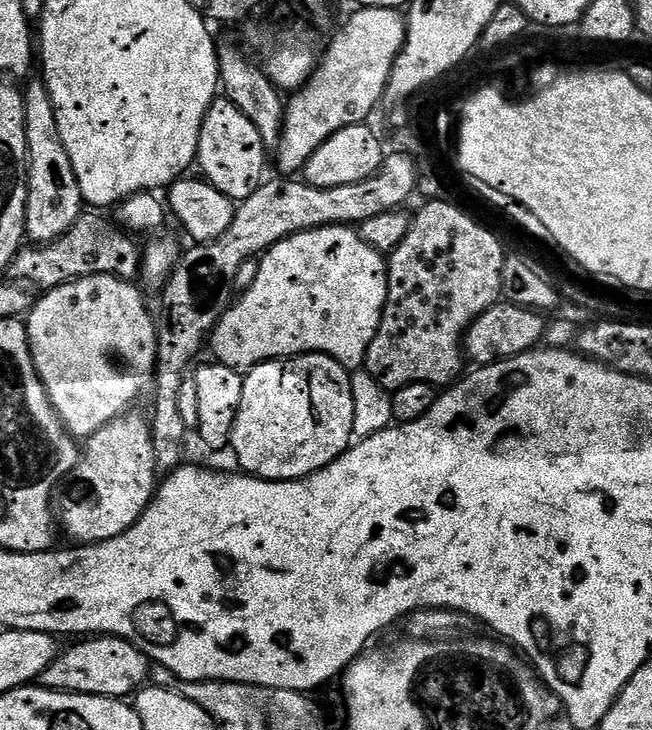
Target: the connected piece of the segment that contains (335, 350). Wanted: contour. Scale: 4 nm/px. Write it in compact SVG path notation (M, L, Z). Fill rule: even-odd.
M332 224L328 228L315 228L309 232L299 232L293 236L287 236L282 242L278 242L267 252L259 257L260 269L258 270L258 278L254 278L254 282L250 287L243 289L239 293L240 301L233 303L226 311L224 317L216 324L216 328L212 331L210 337L210 352L212 352L217 361L231 368L235 368L237 372L244 374L248 369L256 368L260 364L264 364L268 360L282 360L294 356L302 356L305 354L319 354L329 356L340 363L343 368L349 370L360 370L364 368L364 360L368 356L370 350L370 342L374 342L374 338L378 334L378 326L382 322L382 314L386 306L386 298L388 297L388 261L378 251L374 250L360 237L359 231L355 227L345 226L342 224Z

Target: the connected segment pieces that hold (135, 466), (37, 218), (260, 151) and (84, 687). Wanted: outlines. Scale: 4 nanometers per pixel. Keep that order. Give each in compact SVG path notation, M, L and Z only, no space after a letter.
M125 414L112 420L105 428L98 429L93 436L87 437L82 455L76 468L70 473L72 489L67 492L64 486L54 493L54 520L61 533L69 536L69 541L77 545L101 544L110 538L118 538L148 509L158 489L158 477L155 470L155 450L152 441L152 425L140 416Z
M29 79L24 93L24 121L28 143L28 197L24 231L33 245L50 244L60 239L74 226L85 207L74 166L66 154L58 134L58 122L54 118L54 106L50 102L48 87L43 79Z
M218 98L212 103L202 122L196 164L204 171L201 172L203 179L233 202L239 202L250 198L250 194L254 194L254 190L265 183L264 167L270 164L270 152L264 147L262 134L258 134L254 122L250 122L250 118L246 118L246 114L242 114L242 110L238 110L232 100Z
M97 635L84 638L73 648L57 655L55 662L39 678L39 683L51 692L77 692L83 696L111 696L128 698L145 687L150 661L130 642L116 636Z

